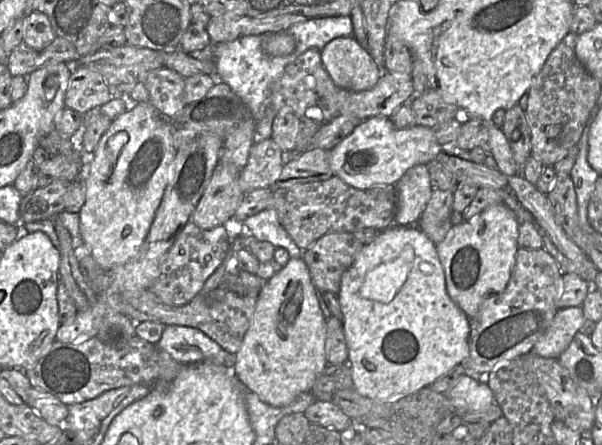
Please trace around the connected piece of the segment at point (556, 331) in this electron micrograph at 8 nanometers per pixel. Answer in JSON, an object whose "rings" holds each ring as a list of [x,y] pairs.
{"rings":[[[582,306],[559,309],[531,352],[544,358],[558,359],[581,330],[584,321]]]}

